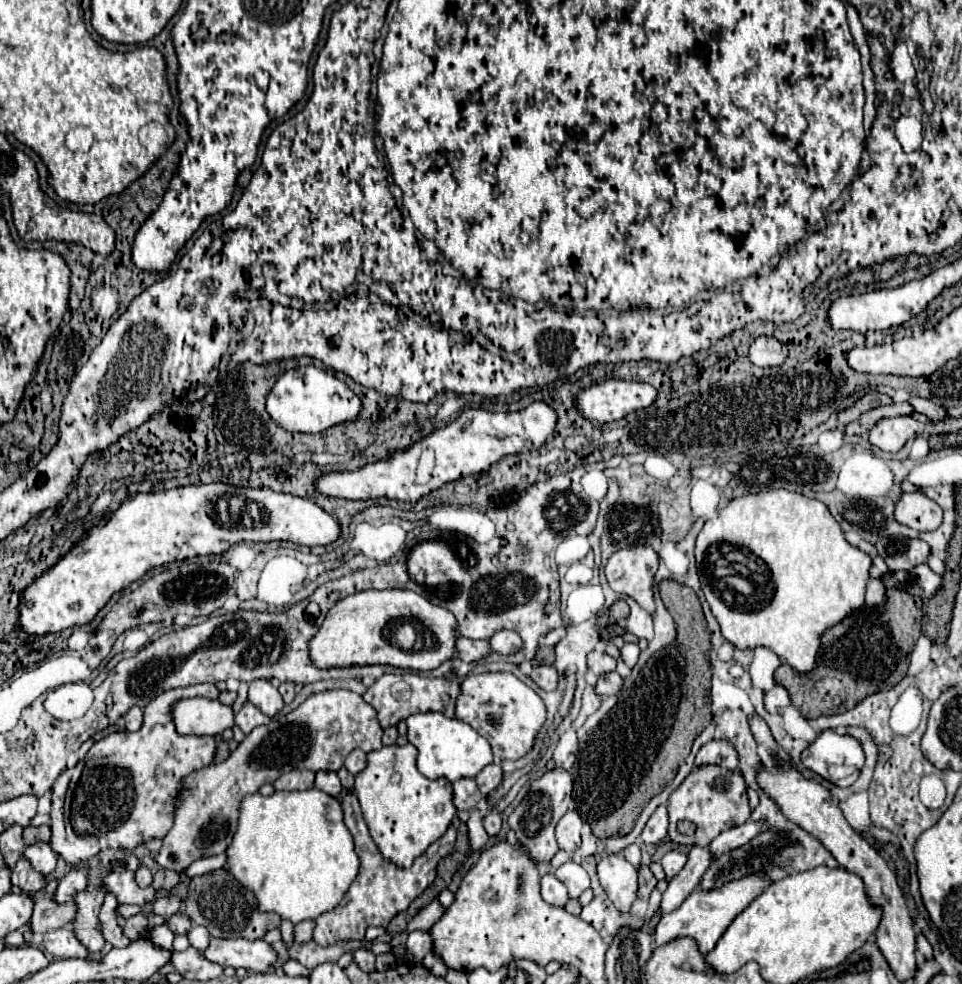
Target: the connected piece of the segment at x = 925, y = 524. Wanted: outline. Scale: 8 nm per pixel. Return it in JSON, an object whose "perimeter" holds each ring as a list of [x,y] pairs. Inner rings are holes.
{"perimeter":[[[904,493],[894,515],[896,521],[916,531],[934,531],[942,525],[942,509],[922,493]]]}

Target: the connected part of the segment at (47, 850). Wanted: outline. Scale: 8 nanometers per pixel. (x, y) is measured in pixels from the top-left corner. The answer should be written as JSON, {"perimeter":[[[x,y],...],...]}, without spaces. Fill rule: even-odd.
{"perimeter":[[[34,843],[26,847],[22,855],[26,861],[30,861],[32,869],[42,875],[50,875],[56,869],[56,853],[48,843]]]}

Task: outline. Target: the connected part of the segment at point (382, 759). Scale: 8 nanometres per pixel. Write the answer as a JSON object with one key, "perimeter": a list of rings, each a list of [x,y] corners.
{"perimeter":[[[390,745],[368,753],[368,765],[356,775],[352,793],[358,797],[370,837],[380,849],[382,857],[396,867],[410,867],[430,843],[440,839],[450,827],[456,807],[452,783],[448,779],[426,779],[416,769],[418,749],[414,745]]]}

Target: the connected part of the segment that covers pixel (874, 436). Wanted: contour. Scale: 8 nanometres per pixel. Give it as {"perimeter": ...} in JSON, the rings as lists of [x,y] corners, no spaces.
{"perimeter":[[[892,417],[882,419],[868,435],[870,443],[880,447],[882,451],[896,453],[904,447],[904,443],[924,431],[924,423],[912,417]]]}

